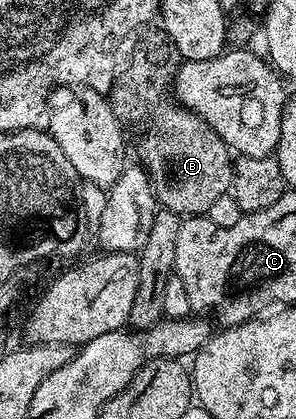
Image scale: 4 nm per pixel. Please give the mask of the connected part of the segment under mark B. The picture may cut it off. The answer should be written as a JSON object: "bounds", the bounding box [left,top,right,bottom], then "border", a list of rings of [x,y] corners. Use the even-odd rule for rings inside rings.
{"bounds":[108,29,234,217],"border":[[[158,29],[155,35],[150,35],[143,41],[142,47],[134,47],[126,59],[126,68],[122,75],[126,79],[118,79],[109,84],[108,98],[110,108],[119,123],[129,125],[135,123],[142,130],[142,140],[138,143],[137,162],[142,166],[150,178],[152,194],[159,208],[166,208],[181,217],[202,217],[212,209],[212,201],[231,190],[234,164],[232,152],[226,142],[216,134],[195,111],[179,105],[172,95],[172,84],[178,74],[180,56],[176,45],[166,36],[166,32]]]}

